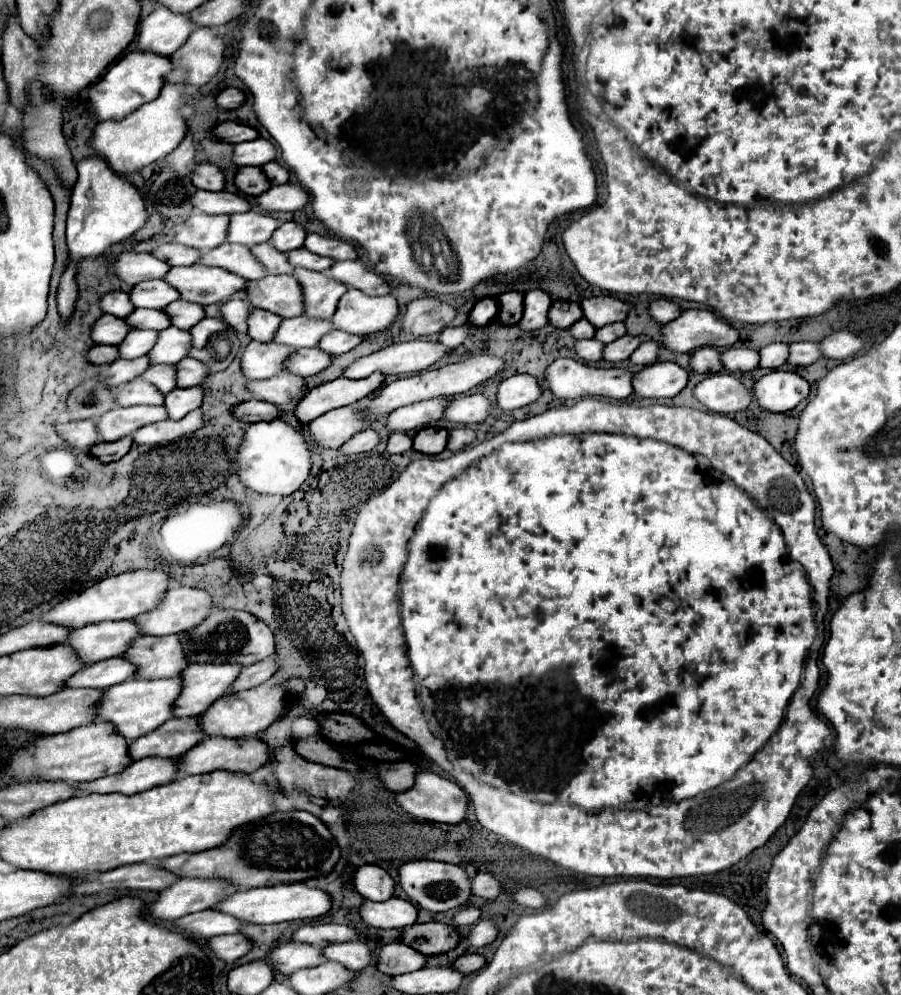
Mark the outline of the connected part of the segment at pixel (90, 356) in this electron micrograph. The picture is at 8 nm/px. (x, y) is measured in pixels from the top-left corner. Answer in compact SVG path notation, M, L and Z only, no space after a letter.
M91 346L87 352L87 362L95 366L111 364L113 360L117 360L117 346Z

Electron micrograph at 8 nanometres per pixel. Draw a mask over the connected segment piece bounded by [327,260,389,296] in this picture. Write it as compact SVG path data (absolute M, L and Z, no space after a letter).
M345 260L345 262L335 262L333 268L327 270L335 280L341 280L347 284L347 288L357 288L365 292L367 296L383 296L389 294L389 286L385 280L375 274L373 270L367 270L363 262L359 260Z

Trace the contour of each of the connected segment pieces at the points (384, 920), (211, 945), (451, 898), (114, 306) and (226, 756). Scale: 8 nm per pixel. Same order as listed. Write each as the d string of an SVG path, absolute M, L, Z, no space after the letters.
M389 898L385 902L363 900L359 914L367 926L375 928L405 928L417 922L417 908L409 900Z
M243 934L219 935L209 938L205 946L223 962L233 962L249 952L251 942Z
M411 860L399 866L399 886L407 894L407 898L429 912L445 912L457 906L463 906L471 898L471 878L467 876L465 868L435 860Z
M107 292L99 300L99 308L105 314L113 314L113 316L119 316L119 318L127 318L133 312L133 304L131 304L131 300L125 292Z
M207 736L201 744L197 744L197 748L191 748L189 752L185 752L185 756L179 756L177 760L181 760L181 776L183 774L207 774L207 772L215 772L215 770L225 770L225 772L241 772L241 774L249 774L253 770L257 770L259 766L263 766L267 762L267 748L259 738L213 738Z

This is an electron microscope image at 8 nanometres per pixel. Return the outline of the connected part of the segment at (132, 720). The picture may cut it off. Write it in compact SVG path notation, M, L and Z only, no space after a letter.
M167 678L167 680L133 680L125 684L115 684L113 688L103 690L101 700L97 700L97 712L95 718L101 718L105 722L111 722L119 736L125 736L125 740L135 740L143 734L153 732L159 728L165 720L171 718L173 702L179 696L181 680L179 678Z

